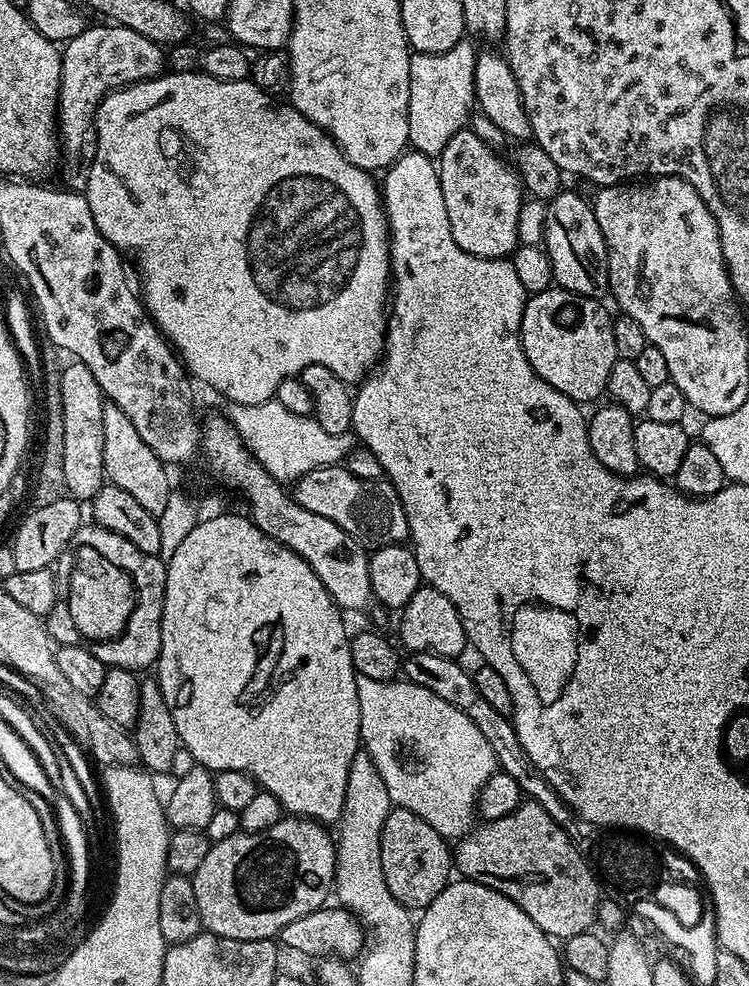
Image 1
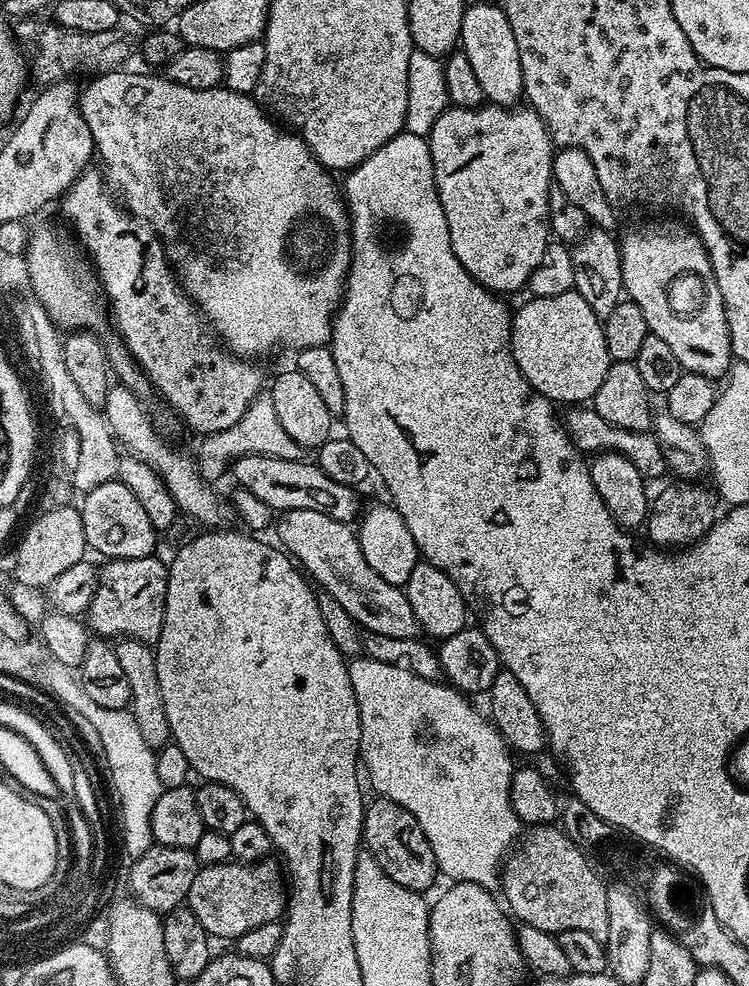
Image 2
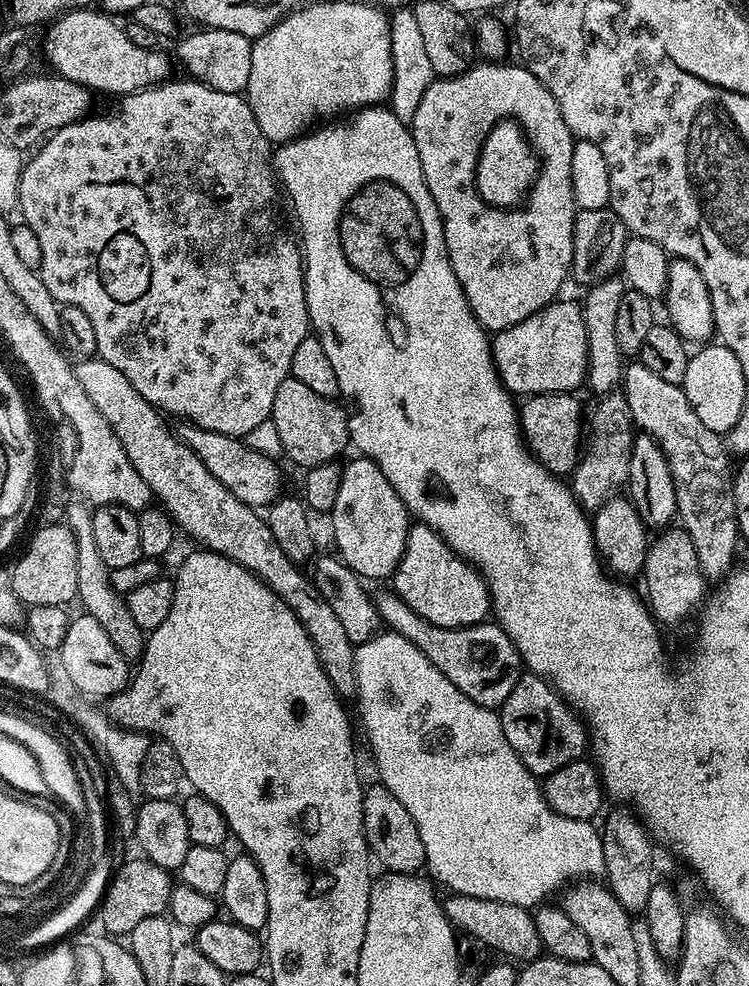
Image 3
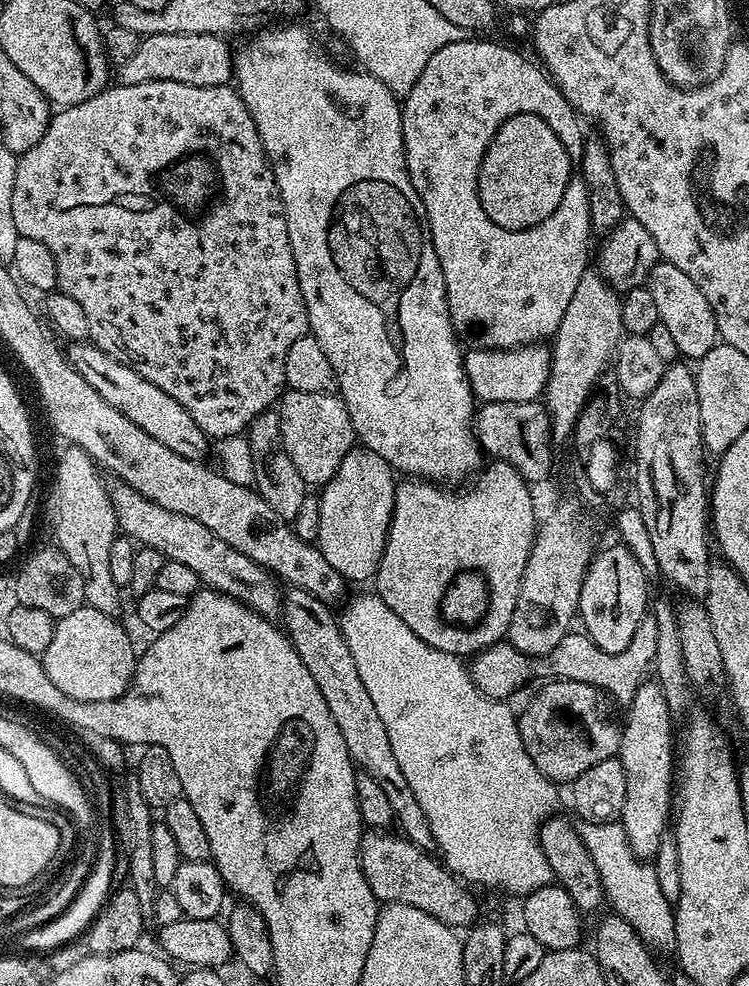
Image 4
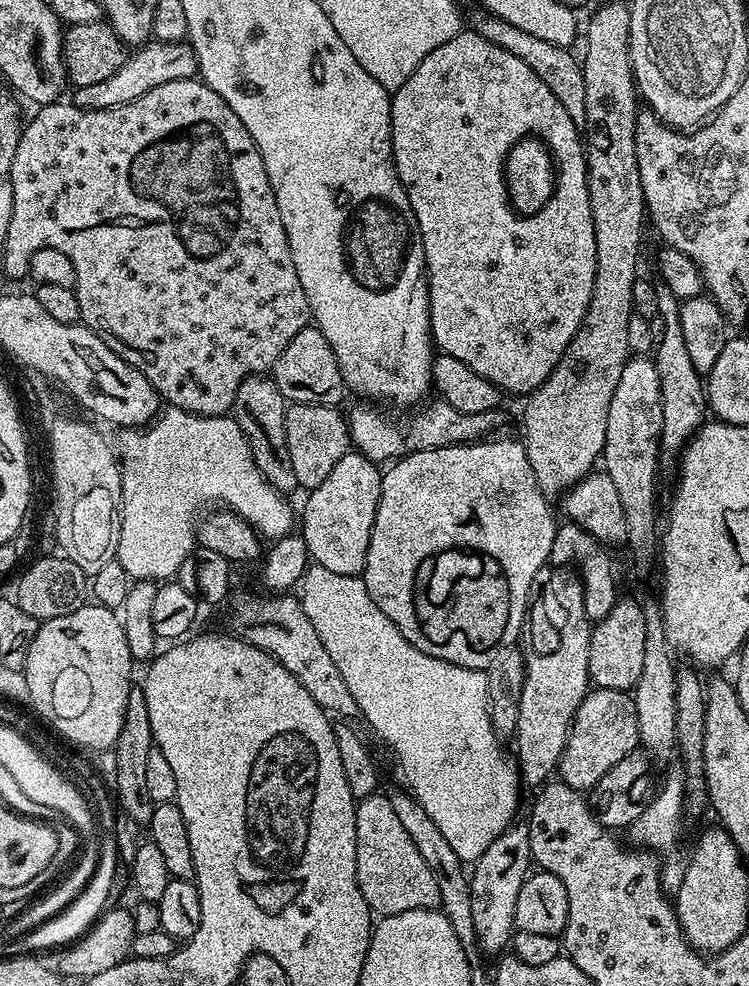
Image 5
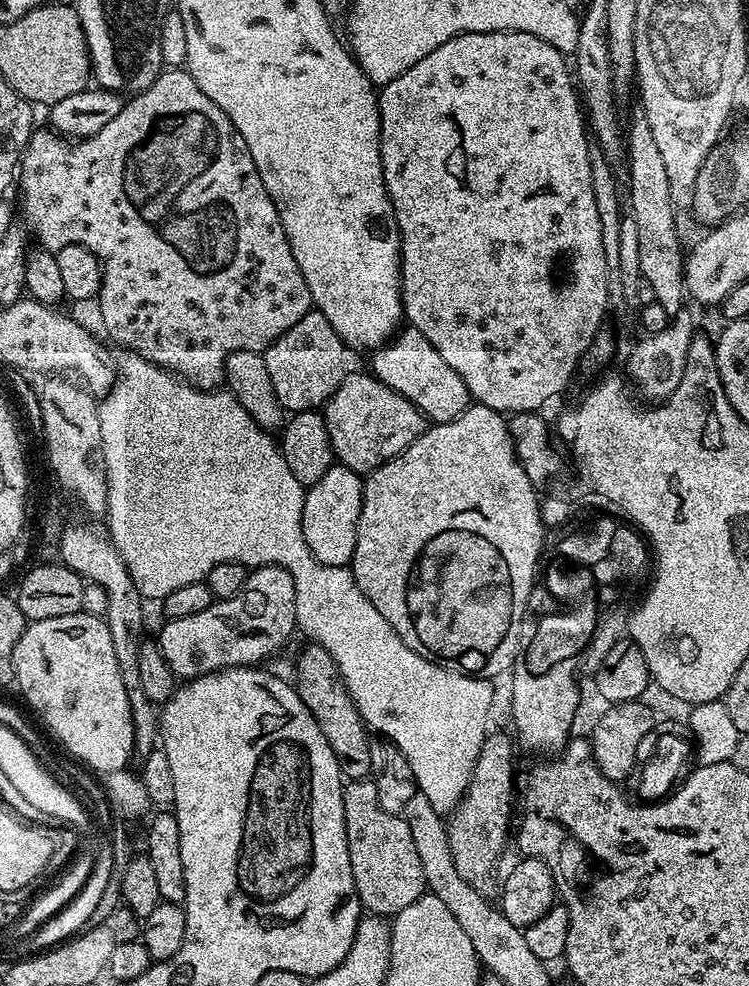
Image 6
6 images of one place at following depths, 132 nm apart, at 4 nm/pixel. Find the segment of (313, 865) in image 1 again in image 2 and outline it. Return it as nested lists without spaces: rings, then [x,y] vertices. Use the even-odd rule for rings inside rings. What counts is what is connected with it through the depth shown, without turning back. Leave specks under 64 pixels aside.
[[[265,858],[255,864],[229,862],[203,865],[190,886],[186,906],[194,918],[202,922],[209,937],[235,941],[237,936],[246,934],[246,930],[254,930],[254,926],[280,920],[285,915],[289,898],[286,872],[277,864],[272,858]]]

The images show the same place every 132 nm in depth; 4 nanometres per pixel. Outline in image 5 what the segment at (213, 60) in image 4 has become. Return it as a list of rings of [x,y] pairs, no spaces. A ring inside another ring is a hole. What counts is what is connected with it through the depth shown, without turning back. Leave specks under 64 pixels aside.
[[[152,38],[133,52],[136,53],[125,58],[122,66],[114,70],[110,78],[94,82],[94,86],[76,88],[73,96],[70,96],[71,103],[80,108],[113,108],[119,104],[134,102],[134,98],[142,98],[146,90],[154,90],[154,86],[162,86],[162,82],[190,80],[197,75],[196,51],[187,42],[162,42]]]

